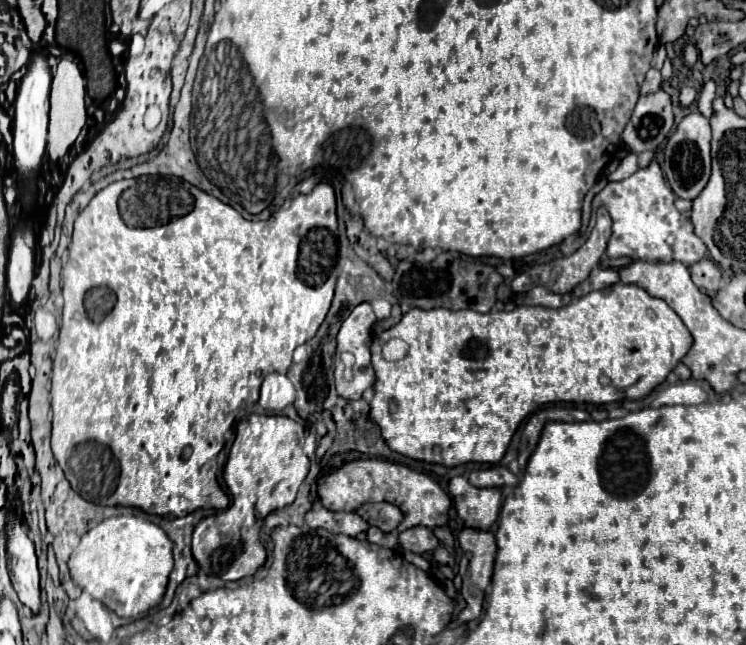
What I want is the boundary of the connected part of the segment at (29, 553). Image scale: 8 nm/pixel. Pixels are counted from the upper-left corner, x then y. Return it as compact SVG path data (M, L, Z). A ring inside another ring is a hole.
M16 503L8 513L8 571L20 603L30 607L34 615L40 611L40 587L34 543L28 537L28 527L16 513Z

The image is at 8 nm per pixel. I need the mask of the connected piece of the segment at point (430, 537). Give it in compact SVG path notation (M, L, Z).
M412 527L412 529L406 529L404 533L398 535L400 537L400 545L402 549L406 551L412 551L412 553L428 553L428 551L434 551L440 541L434 537L432 529L426 529L426 527Z

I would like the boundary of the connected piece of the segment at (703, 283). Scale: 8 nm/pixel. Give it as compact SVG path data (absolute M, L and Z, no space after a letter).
M700 259L700 261L692 263L688 269L690 269L690 275L692 275L692 281L698 287L706 287L708 291L720 289L722 273L720 273L720 267L712 259Z

